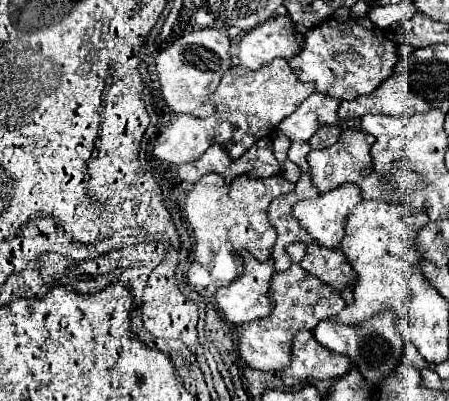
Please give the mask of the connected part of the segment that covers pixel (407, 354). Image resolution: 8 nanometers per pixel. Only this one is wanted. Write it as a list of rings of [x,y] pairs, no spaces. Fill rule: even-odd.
[[[406,342],[406,346],[404,346],[404,358],[406,358],[412,366],[416,366],[418,370],[428,368],[428,362],[418,354],[418,350],[412,346],[412,342]]]

